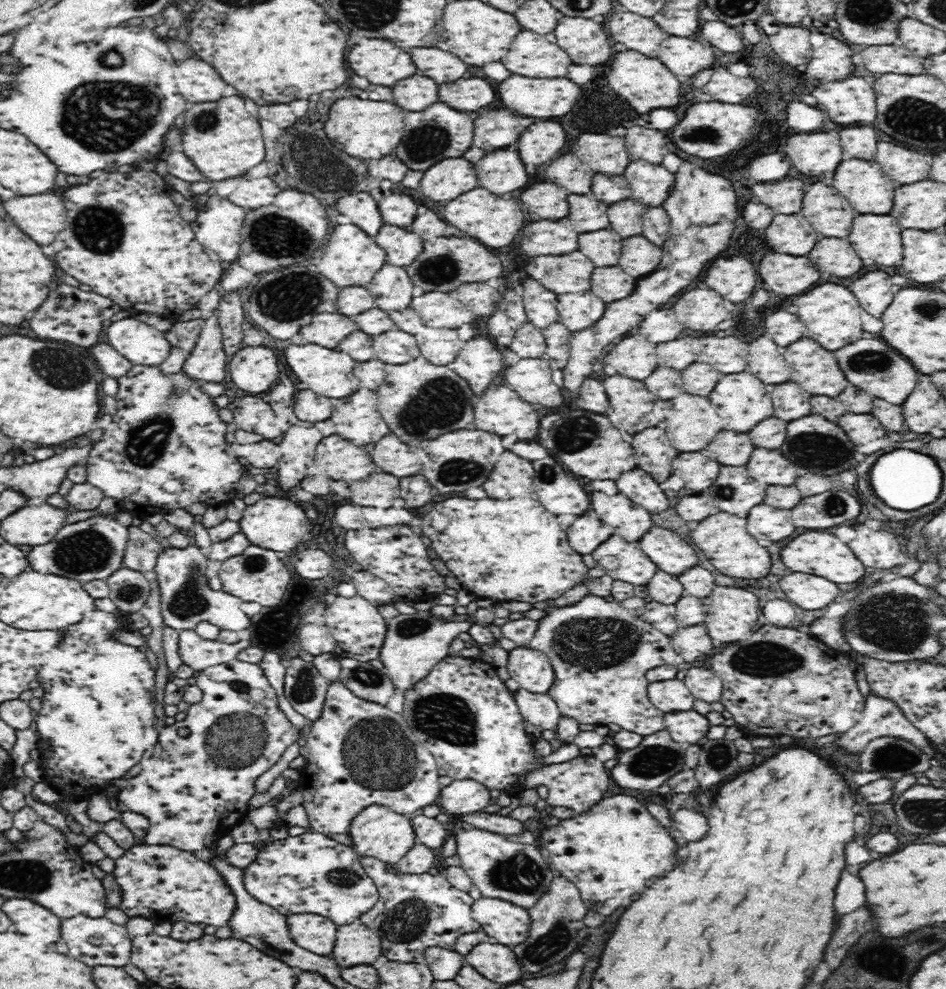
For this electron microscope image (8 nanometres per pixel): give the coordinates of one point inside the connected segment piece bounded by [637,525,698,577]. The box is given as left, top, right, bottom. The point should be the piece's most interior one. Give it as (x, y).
(665, 548)

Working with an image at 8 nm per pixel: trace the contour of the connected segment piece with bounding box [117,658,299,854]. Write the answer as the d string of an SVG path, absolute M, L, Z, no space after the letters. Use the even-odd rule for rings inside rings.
M236 658L224 664L205 668L197 677L198 682L196 681L196 684L198 684L203 693L202 701L199 701L196 706L190 706L190 710L188 710L188 714L186 714L186 718L182 722L176 721L172 726L166 725L166 728L162 728L162 734L158 738L158 744L154 745L154 752L148 758L148 764L144 764L142 772L130 779L128 785L120 789L117 794L119 800L124 802L130 811L144 816L149 821L149 830L143 838L144 844L170 844L170 846L195 854L202 853L216 838L220 838L226 832L230 832L230 828L233 828L238 822L248 816L250 811L248 802L256 793L254 782L264 772L268 772L280 760L286 748L299 738L297 729L292 726L286 714L281 710L282 706L280 706L278 701L277 692L269 684L264 669L258 663L241 661Z

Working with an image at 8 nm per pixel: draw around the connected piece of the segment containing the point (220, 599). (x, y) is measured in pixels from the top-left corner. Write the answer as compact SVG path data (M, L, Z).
M193 543L184 549L170 547L158 555L152 575L158 578L161 590L161 616L166 627L180 632L195 630L200 622L210 622L220 630L237 632L250 626L253 619L242 611L242 599L222 590L212 590L208 586L209 579L205 574L208 564L208 557Z

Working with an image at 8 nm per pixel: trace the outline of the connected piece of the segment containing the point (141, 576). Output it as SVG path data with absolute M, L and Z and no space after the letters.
M123 566L104 579L108 584L108 597L117 608L126 613L140 611L150 594L149 574L136 572Z

